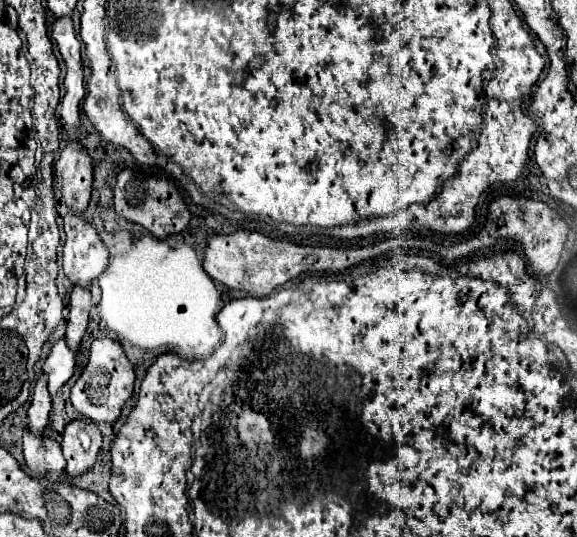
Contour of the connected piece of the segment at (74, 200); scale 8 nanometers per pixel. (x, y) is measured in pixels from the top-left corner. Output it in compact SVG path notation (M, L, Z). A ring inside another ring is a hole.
M76 139L68 141L54 165L54 173L66 205L74 213L84 213L92 191L92 157L84 145Z

